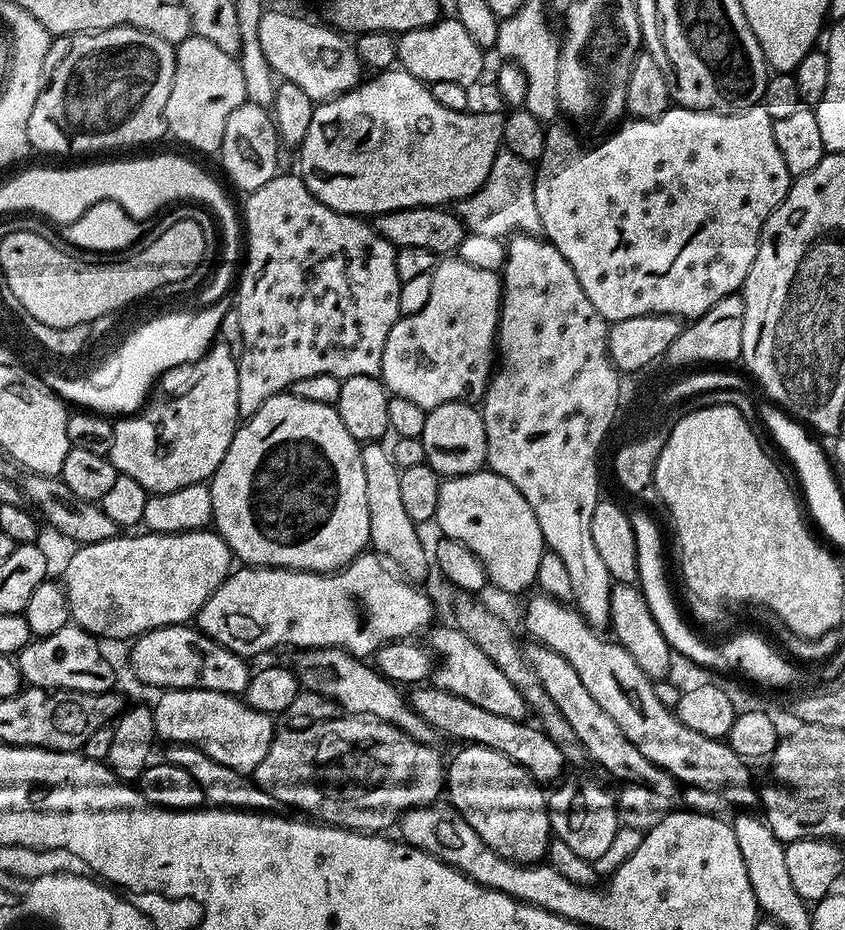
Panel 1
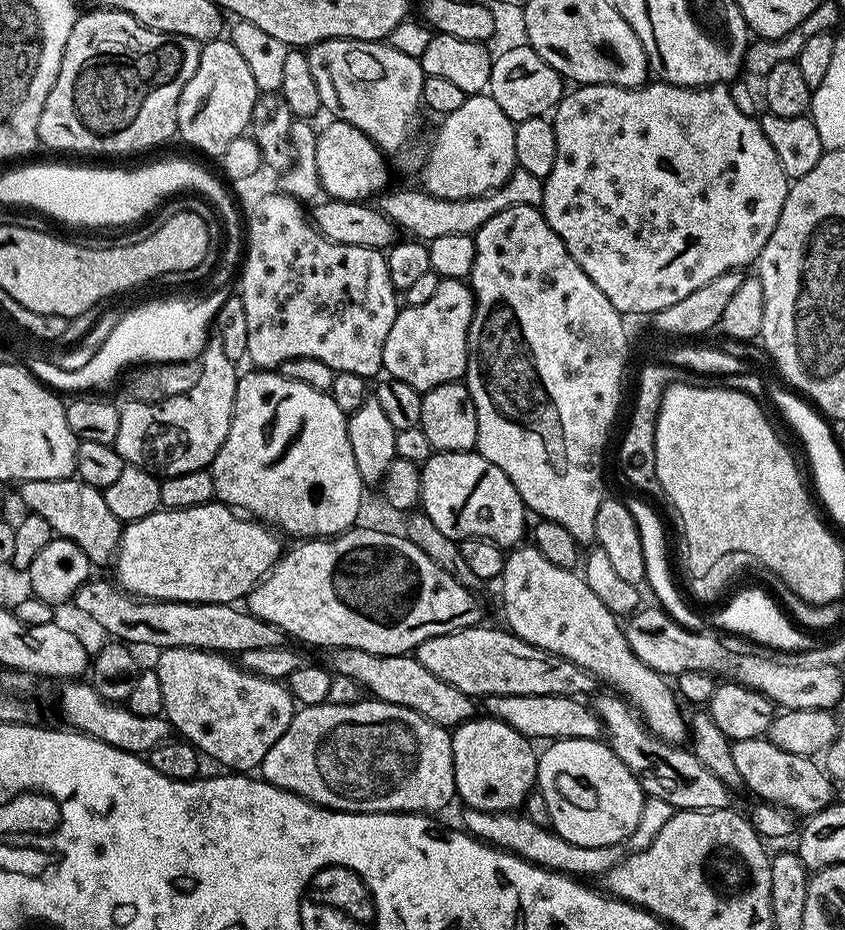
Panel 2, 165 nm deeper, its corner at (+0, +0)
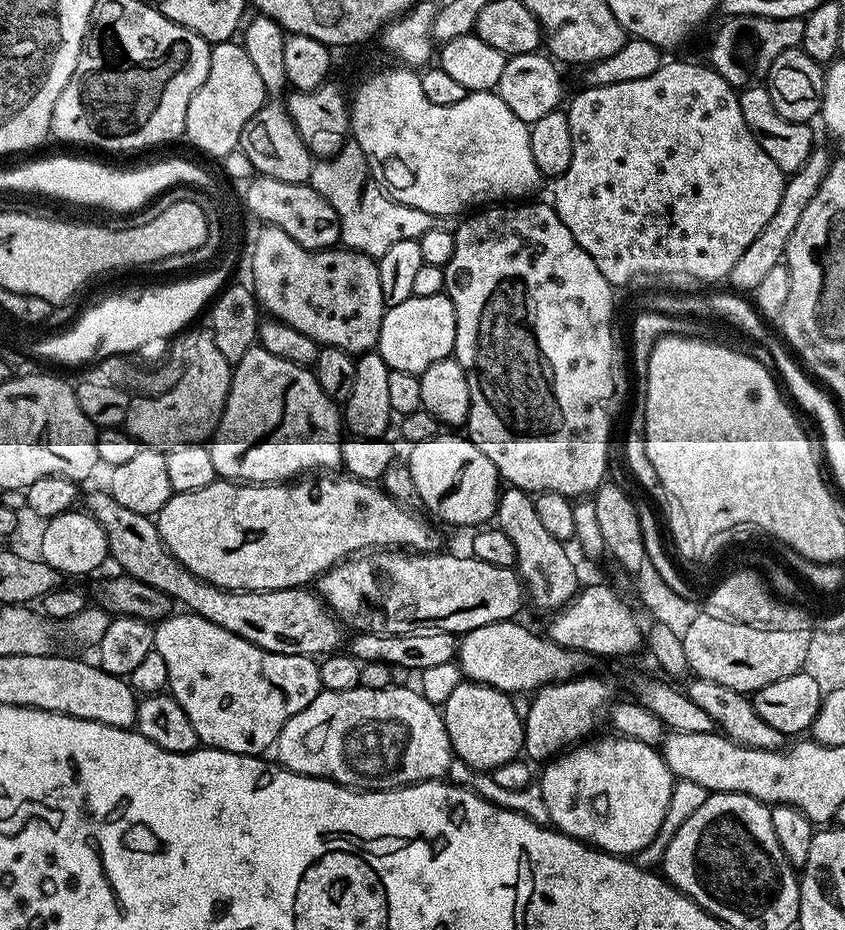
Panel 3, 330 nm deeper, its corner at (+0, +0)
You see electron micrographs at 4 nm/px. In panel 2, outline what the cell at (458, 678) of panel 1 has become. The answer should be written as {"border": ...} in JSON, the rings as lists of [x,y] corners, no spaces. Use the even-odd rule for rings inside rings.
{"border":[[[489,696],[487,715],[494,720],[506,722],[514,730],[528,737],[533,742],[551,742],[554,740],[599,740],[602,736],[600,719],[591,707],[584,705],[583,699],[575,696]]]}

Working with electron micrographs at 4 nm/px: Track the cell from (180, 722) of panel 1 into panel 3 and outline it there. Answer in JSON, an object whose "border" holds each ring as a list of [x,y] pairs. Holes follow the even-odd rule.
{"border":[[[184,610],[181,613],[181,616],[170,614],[166,619],[159,621],[155,625],[154,642],[156,647],[154,650],[158,654],[162,654],[162,659],[166,661],[167,691],[176,699],[178,706],[182,706],[182,710],[186,710],[186,718],[190,718],[190,726],[194,726],[194,730],[200,739],[200,744],[206,748],[217,748],[223,752],[233,752],[243,756],[260,756],[264,754],[267,748],[269,751],[275,745],[276,739],[280,737],[282,726],[286,726],[288,719],[294,714],[301,712],[306,706],[310,706],[310,702],[314,702],[314,698],[322,690],[320,687],[319,663],[311,656],[291,656],[290,654],[278,654],[265,648],[259,648],[250,642],[246,642],[246,638],[242,638],[238,634],[230,634],[230,630],[222,630],[222,626],[214,626],[214,622],[197,616],[191,611]]]}

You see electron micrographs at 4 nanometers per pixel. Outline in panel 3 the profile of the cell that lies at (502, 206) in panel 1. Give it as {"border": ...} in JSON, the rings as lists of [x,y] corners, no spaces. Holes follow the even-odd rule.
{"border":[[[345,139],[335,153],[315,163],[310,183],[338,214],[339,243],[351,251],[361,252],[363,256],[378,258],[386,254],[394,242],[419,240],[426,230],[437,227],[437,217],[426,214],[426,210],[414,210],[414,206],[398,202],[376,183],[354,139]]]}

